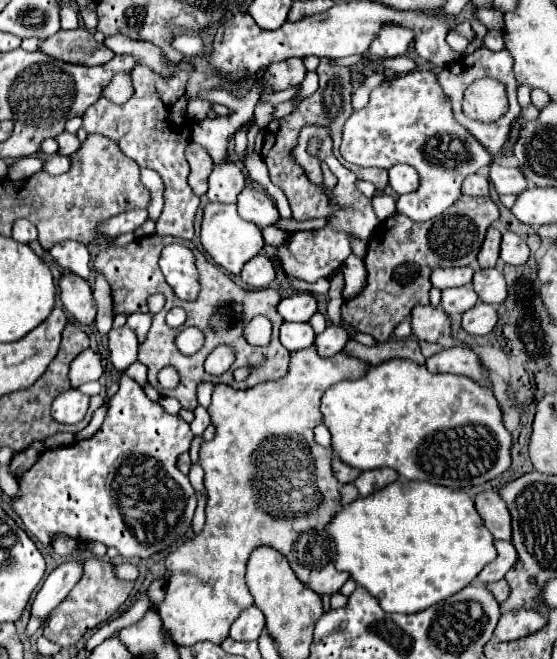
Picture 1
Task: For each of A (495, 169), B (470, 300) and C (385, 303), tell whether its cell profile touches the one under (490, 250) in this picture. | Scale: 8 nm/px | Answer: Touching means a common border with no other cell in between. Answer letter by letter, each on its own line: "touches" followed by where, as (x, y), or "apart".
A: apart
B: apart
C: touches (481, 245)

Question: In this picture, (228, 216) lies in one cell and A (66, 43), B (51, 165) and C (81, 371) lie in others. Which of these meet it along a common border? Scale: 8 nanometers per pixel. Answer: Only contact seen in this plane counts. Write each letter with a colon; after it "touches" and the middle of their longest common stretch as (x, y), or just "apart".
A: apart
B: apart
C: apart

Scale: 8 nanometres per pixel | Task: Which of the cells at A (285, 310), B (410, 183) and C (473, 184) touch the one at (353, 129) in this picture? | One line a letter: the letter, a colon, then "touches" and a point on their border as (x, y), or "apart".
A: apart
B: touches (415, 170)
C: touches (465, 177)

